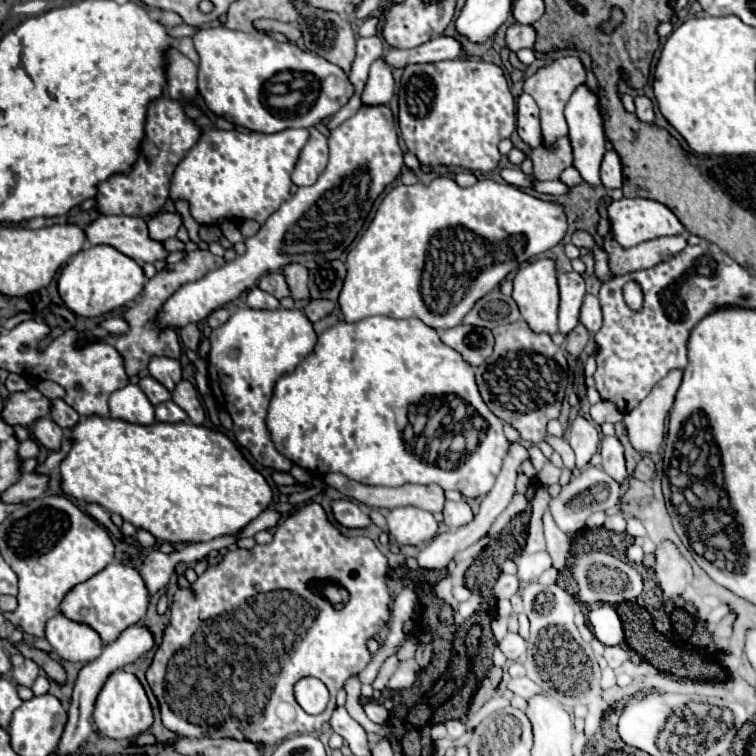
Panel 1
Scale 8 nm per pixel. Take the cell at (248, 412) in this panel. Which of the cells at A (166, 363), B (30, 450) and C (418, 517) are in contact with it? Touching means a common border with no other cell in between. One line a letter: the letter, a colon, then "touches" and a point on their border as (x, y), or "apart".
A: apart
B: apart
C: apart

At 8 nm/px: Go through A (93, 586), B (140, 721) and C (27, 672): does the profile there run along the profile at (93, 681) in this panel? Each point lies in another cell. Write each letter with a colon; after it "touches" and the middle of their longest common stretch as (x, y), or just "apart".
A: touches (120, 633)
B: touches (97, 696)
C: apart

